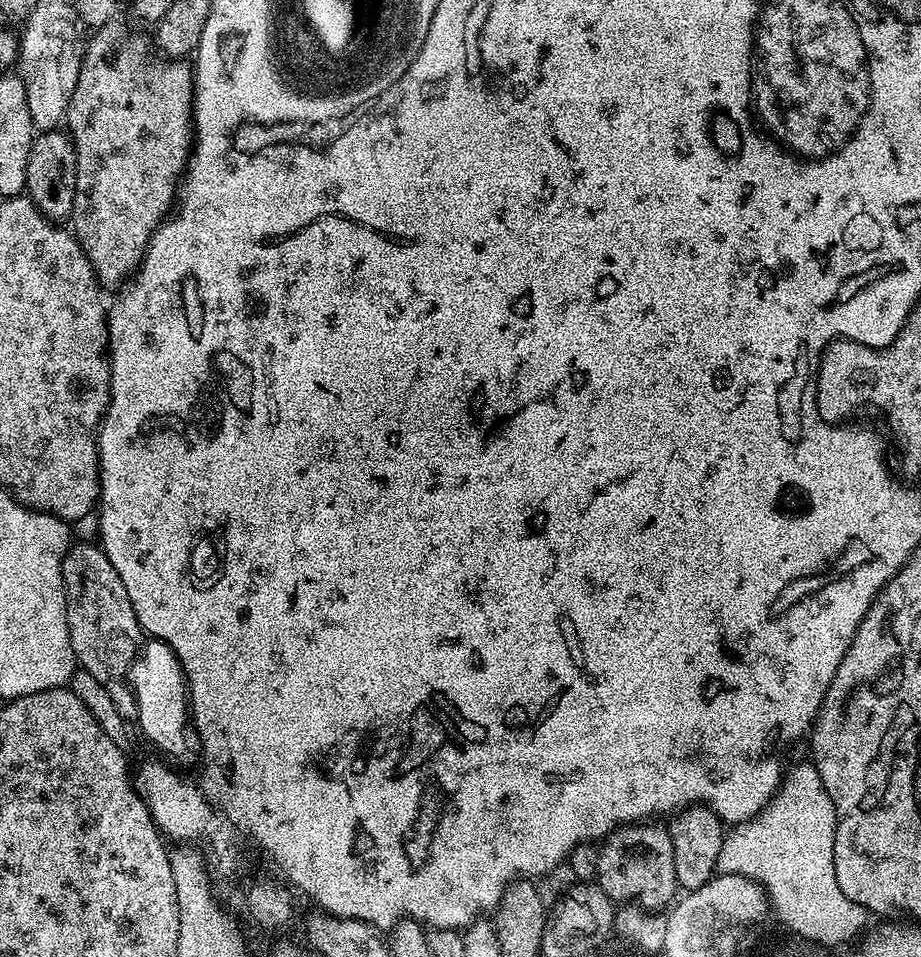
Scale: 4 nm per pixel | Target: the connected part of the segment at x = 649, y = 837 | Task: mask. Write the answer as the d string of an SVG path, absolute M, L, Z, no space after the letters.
M640 822L635 826L618 828L599 845L600 857L598 858L595 883L617 905L664 910L677 899L678 885L674 874L672 834L667 827L655 828L654 825L655 823L652 822Z

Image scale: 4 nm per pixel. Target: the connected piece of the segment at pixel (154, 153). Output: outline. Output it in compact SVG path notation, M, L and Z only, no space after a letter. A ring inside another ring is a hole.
M111 26L95 29L96 36L87 41L84 49L84 58L81 62L81 72L78 74L77 85L68 103L66 117L66 131L72 137L72 145L76 151L76 185L74 186L74 200L70 213L70 231L75 236L86 258L92 263L96 271L96 279L101 285L125 283L140 267L144 252L148 249L150 238L155 234L157 226L163 224L166 217L173 211L178 199L178 185L184 175L184 169L190 160L190 149L194 144L194 113L192 110L192 85L194 83L194 68L191 63L180 58L165 58L163 55L151 56L144 40L136 36L128 40L116 52L120 44L120 32Z

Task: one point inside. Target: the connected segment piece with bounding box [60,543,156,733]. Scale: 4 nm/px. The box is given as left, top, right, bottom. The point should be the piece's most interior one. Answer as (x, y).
(107, 639)

